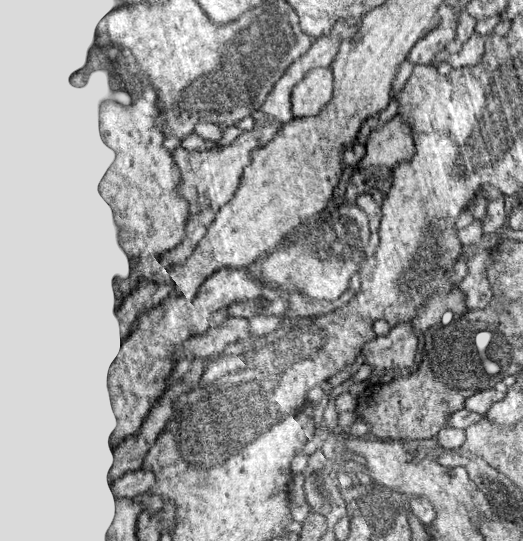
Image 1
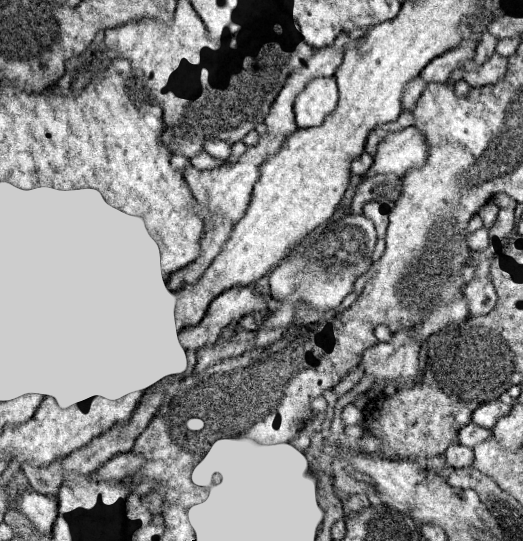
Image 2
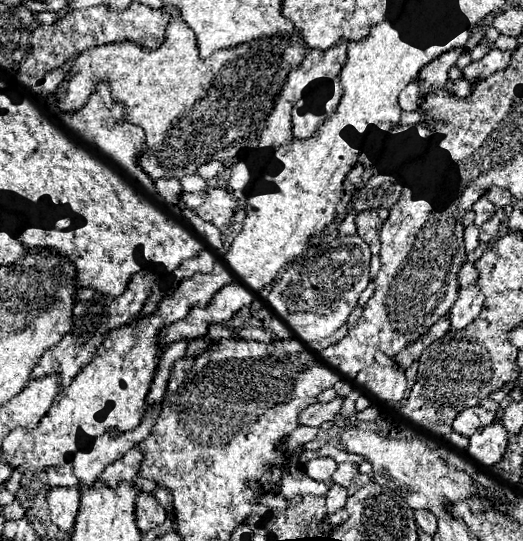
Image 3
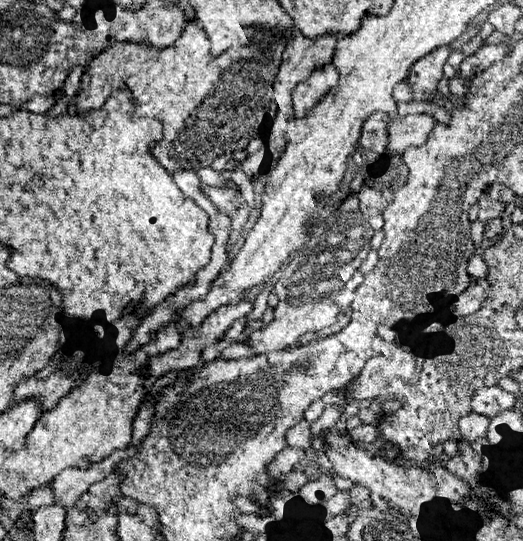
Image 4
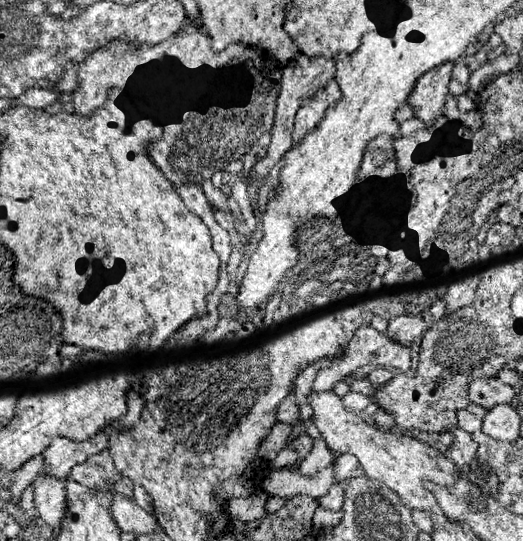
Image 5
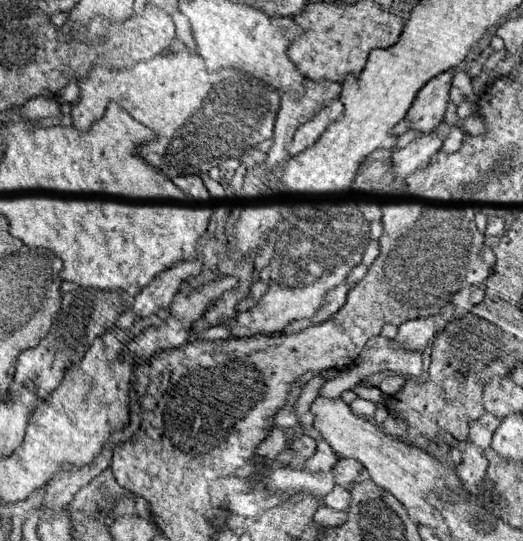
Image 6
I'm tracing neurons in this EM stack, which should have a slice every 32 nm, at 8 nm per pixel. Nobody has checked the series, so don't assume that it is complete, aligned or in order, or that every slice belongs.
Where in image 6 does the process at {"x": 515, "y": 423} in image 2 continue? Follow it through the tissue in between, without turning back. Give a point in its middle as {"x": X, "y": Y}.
{"x": 512, "y": 442}

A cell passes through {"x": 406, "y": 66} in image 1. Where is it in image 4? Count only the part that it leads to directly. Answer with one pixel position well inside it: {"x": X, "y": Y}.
{"x": 402, "y": 93}

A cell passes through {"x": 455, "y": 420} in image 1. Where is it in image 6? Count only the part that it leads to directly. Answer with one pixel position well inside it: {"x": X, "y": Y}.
{"x": 481, "y": 434}

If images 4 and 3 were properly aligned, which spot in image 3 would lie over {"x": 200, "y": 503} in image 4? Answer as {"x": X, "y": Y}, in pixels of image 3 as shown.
{"x": 209, "y": 486}

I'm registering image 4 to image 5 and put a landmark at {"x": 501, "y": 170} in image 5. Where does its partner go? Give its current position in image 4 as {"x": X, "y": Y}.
{"x": 491, "y": 152}

